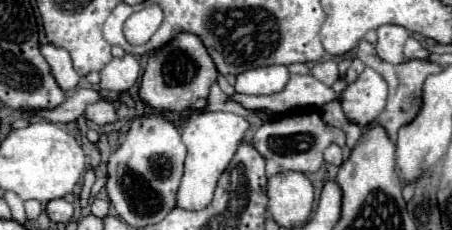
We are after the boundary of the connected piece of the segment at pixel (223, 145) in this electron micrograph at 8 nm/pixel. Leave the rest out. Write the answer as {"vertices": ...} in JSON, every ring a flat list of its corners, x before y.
{"vertices":[[205,111,191,117,189,125,181,129,181,139,187,147,187,159,185,159,185,175,177,191,177,207,197,211,197,209,205,209,211,203,217,179,227,169,237,147,243,143,247,129,249,129,249,121,235,113]]}

